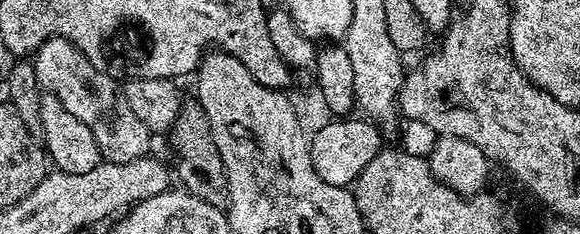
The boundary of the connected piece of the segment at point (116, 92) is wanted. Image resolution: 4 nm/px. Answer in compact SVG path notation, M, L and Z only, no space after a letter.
M47 39L34 52L36 76L41 88L47 94L58 97L82 125L94 133L94 141L98 141L101 160L110 163L129 163L135 159L143 159L149 154L148 139L150 133L134 109L130 109L130 101L126 101L121 84L106 73L94 69L90 61L68 39Z

